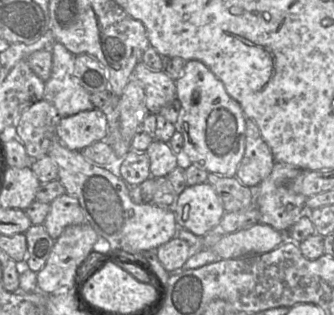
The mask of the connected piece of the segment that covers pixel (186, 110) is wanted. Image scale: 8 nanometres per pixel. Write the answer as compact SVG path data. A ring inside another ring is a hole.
M199 60L187 61L182 75L175 82L176 97L181 109L174 126L184 138L182 161L200 166L208 173L224 177L236 176L237 167L245 152L246 116L241 106L228 94L223 82Z

